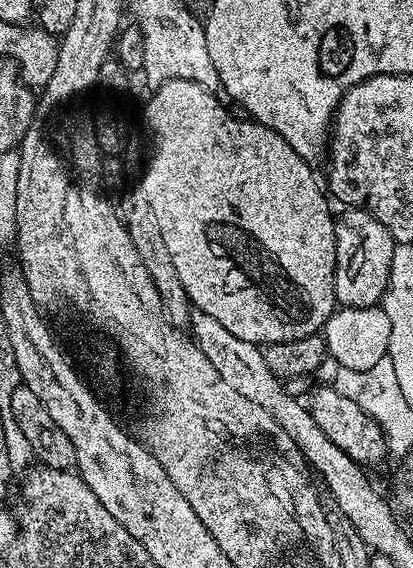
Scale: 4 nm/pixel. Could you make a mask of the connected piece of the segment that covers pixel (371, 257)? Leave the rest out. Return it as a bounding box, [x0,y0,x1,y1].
[335,207,394,309]

